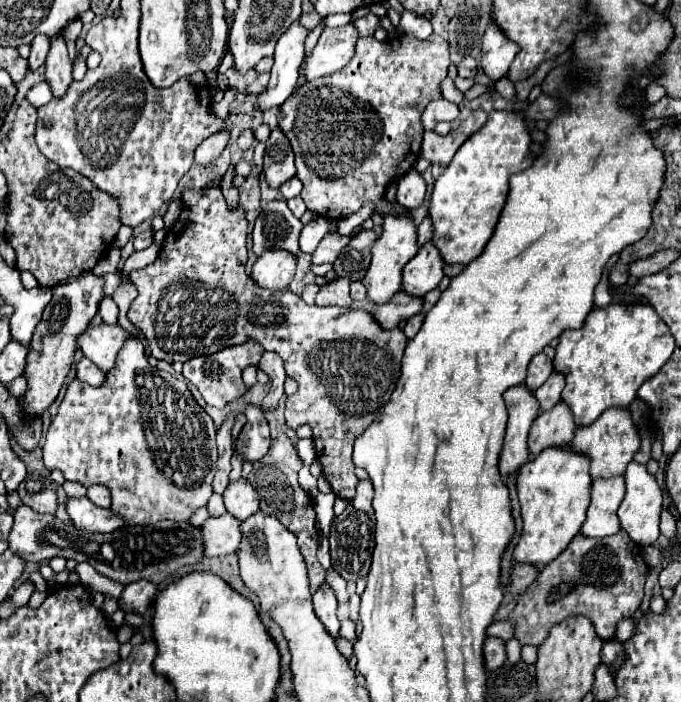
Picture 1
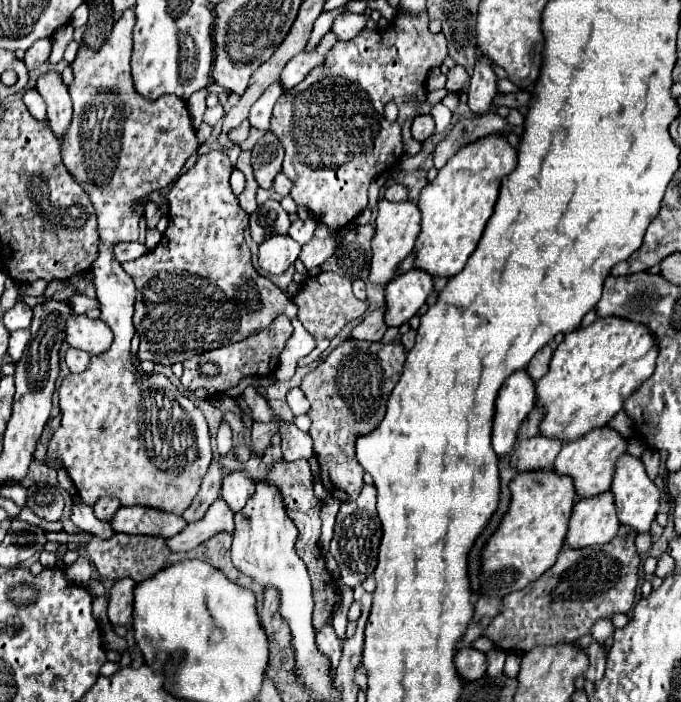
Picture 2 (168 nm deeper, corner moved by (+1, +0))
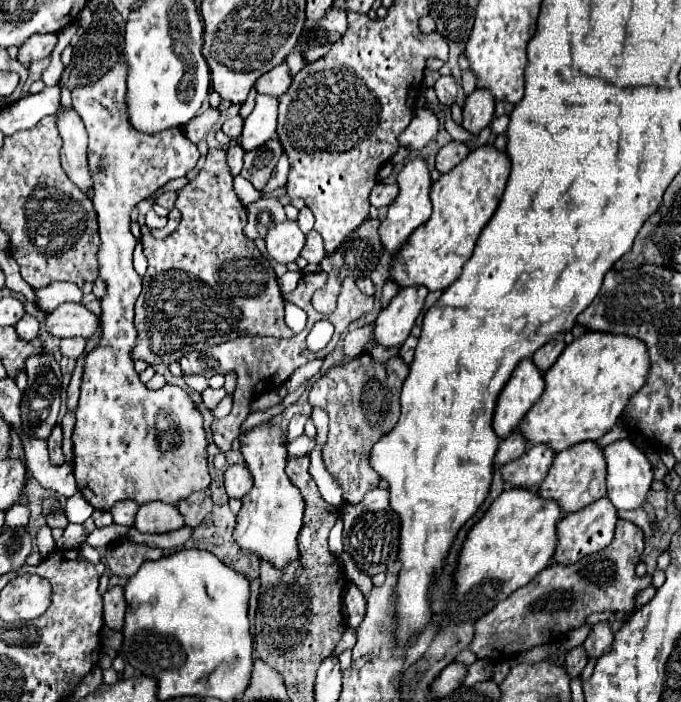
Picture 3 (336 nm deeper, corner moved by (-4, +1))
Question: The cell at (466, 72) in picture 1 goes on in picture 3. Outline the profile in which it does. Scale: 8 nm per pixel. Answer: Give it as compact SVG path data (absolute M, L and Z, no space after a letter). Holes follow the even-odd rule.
M451 74L441 76L435 82L435 92L437 92L437 98L439 98L441 104L445 104L445 106L455 104L455 98L457 98L457 82L455 82L455 78Z

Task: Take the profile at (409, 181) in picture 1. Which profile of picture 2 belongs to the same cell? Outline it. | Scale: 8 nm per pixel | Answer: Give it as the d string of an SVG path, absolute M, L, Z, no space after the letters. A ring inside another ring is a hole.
M392 183L386 187L384 191L384 199L386 201L406 201L408 199L408 189L404 185L398 185L398 183Z

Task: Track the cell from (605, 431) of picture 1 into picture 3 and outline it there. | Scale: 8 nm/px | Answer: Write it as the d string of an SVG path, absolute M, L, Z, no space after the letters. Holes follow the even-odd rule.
M587 440L585 444L577 444L577 448L565 448L563 452L557 452L547 478L539 486L539 494L557 500L561 504L563 514L577 512L607 494L605 476L607 476L607 464L603 448L597 442Z

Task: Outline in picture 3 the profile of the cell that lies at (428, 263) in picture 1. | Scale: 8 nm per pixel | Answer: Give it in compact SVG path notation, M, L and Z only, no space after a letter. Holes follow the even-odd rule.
M423 286L401 288L397 296L389 302L389 306L375 320L375 340L379 340L379 344L383 346L403 344L417 316L423 310L427 292L429 290Z

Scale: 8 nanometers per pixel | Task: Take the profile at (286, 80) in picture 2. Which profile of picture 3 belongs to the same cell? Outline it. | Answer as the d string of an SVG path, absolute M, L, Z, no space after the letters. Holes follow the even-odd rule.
M287 62L279 64L277 68L273 68L271 72L265 72L265 76L261 76L255 84L259 94L271 94L271 96L281 96L285 94L285 90L291 86L293 76L289 72Z

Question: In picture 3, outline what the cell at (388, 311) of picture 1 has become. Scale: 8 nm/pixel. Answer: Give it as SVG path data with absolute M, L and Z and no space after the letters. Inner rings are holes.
M369 324L351 330L351 332L345 336L345 342L343 342L345 356L357 358L357 356L365 350L365 346L367 346L367 342L369 342L371 338L373 338L373 328L371 328Z

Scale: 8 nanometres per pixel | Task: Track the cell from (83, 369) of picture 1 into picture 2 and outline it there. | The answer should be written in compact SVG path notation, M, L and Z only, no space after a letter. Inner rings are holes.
M68 349L66 351L66 365L72 373L82 373L86 367L88 367L88 361L90 361L90 355L84 353L82 349Z

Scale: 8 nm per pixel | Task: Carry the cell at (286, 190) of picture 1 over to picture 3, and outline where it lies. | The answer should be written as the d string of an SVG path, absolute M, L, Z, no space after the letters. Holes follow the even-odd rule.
M283 154L279 164L275 166L273 174L271 174L271 180L267 182L267 186L261 191L262 195L273 192L275 188L283 188L287 184L287 174L289 174L289 162L287 162L287 156Z

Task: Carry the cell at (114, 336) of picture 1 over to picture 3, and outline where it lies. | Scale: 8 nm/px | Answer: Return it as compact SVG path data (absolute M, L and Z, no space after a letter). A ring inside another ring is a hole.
M63 304L47 314L47 330L57 338L93 338L99 330L99 318L83 304Z

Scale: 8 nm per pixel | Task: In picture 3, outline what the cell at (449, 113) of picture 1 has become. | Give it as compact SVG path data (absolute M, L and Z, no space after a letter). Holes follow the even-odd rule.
M421 108L415 112L411 124L405 128L405 132L399 136L399 144L409 150L421 150L425 144L435 140L439 134L439 120L437 114L429 108Z

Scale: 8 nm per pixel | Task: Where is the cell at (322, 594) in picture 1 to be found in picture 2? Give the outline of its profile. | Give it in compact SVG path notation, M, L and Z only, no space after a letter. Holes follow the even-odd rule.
M326 625L326 627L322 627L318 631L318 635L316 635L316 647L320 649L320 653L326 653L332 669L336 669L336 665L340 661L342 649L340 649L340 641L338 641L332 625Z

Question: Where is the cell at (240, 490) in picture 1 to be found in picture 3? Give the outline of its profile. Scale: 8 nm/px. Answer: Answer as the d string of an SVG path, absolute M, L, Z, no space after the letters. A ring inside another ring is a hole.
M229 466L225 470L225 490L229 494L229 498L243 498L251 492L253 488L253 478L249 476L247 466Z

